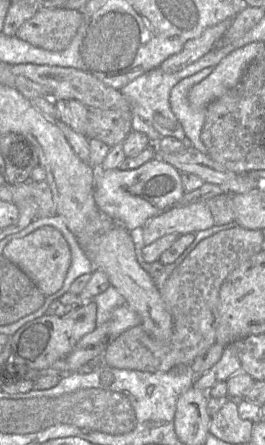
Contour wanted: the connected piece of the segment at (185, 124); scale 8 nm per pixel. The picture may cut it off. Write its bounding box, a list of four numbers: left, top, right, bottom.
[170,67,213,154]

